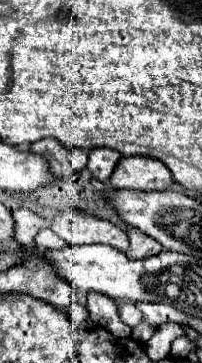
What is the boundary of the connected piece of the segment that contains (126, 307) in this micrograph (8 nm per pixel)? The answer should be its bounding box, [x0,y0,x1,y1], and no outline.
[119,302,143,328]

